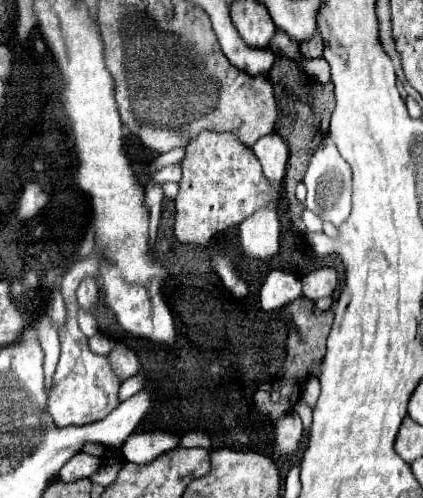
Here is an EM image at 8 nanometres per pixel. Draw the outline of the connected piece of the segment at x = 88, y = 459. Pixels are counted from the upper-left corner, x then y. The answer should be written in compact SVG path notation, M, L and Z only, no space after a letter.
M80 452L78 456L74 456L62 466L58 476L64 482L74 482L78 478L90 478L94 472L98 472L98 468L100 468L100 460L96 456Z

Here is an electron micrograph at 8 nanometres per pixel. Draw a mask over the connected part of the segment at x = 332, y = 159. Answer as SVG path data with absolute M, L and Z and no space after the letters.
M325 138L315 150L309 165L308 172L304 176L304 184L308 188L306 196L306 208L312 210L316 216L320 216L324 222L330 222L334 226L342 224L350 214L350 196L352 196L352 170L350 164L340 156L334 142Z

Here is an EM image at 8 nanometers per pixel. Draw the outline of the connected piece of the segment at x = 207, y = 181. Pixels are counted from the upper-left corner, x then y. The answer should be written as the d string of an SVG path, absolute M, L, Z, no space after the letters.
M202 130L186 144L186 156L178 162L182 168L180 190L176 196L174 234L182 244L206 246L214 234L242 224L258 208L278 206L282 184L270 184L254 152L238 144L232 132Z

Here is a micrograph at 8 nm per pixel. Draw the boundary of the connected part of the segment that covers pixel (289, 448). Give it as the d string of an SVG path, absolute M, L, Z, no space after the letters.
M296 412L284 414L276 420L272 420L274 432L276 432L276 452L286 456L294 454L298 448L298 442L302 438L302 422Z

